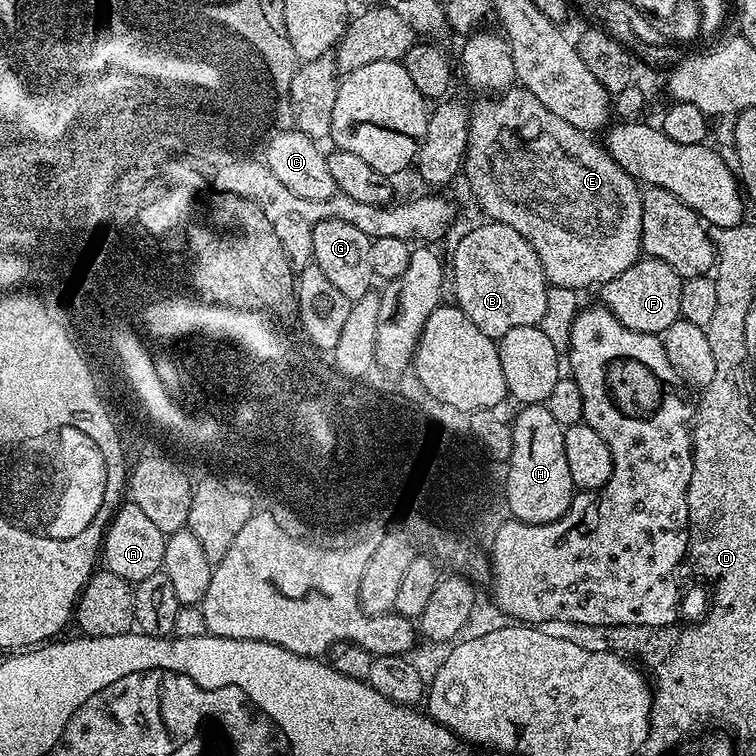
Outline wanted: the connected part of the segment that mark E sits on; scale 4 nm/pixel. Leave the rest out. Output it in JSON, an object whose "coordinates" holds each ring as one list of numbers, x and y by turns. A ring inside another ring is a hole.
{"coordinates":[[513,86,501,91,497,96,500,96,497,100,484,100,481,104,471,105,468,117,468,145,464,148,462,161,462,176,468,179,473,198,480,203,481,210,488,215,485,217,489,221,518,230,518,234,522,234,522,238,530,242,530,246,542,262,549,285,573,290,592,287,595,289,610,282,610,278,618,278,622,270,630,270,630,266,634,266,642,256,642,202,640,201,642,192,639,187,636,189,637,181,634,177,608,153,607,147,600,145,599,148,592,141,595,139,589,133,570,126,570,122,558,118,558,114,550,114,550,110,546,110,546,106,542,106,542,102,538,102,538,98,534,98,534,94,527,92,524,87]]}

